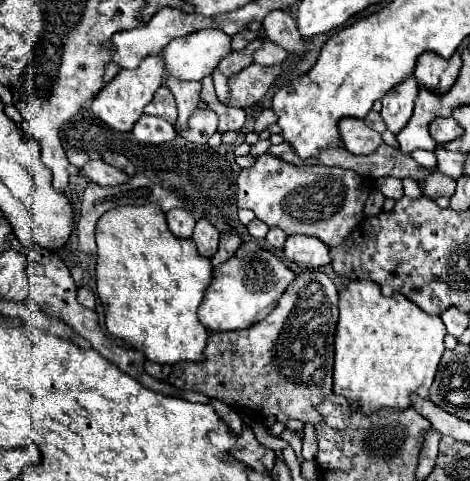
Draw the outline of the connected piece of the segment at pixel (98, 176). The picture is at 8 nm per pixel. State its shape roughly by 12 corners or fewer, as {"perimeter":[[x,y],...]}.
{"perimeter":[[88,161],[80,171],[92,183],[120,185],[126,173],[104,163]]}

